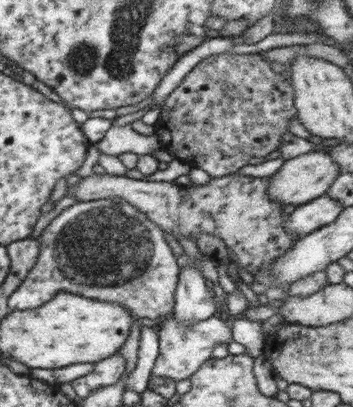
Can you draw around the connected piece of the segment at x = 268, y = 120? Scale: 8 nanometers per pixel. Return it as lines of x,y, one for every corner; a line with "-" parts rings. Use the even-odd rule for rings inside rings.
224,53
202,58
159,107
160,115
153,125
158,148
172,157
206,172
210,178
231,175
246,164
261,164
269,152
278,148
287,124
296,118
292,89
282,76
271,70
271,63
259,53

